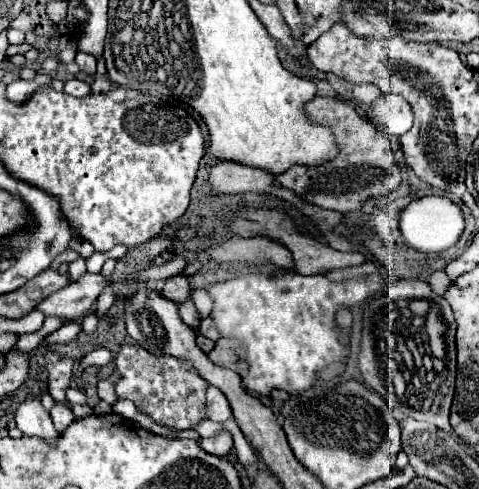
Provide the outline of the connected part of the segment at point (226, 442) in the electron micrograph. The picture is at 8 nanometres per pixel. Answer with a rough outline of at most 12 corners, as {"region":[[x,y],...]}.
{"region":[[228,430],[202,438],[208,454],[228,456],[234,440]]}

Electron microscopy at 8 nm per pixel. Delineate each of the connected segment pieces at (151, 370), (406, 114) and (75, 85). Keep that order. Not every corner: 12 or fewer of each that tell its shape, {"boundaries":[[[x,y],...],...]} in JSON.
{"boundaries":[[[138,344],[116,356],[116,394],[156,422],[204,420],[206,380]],[[398,94],[370,104],[372,116],[400,136],[412,128],[412,108]],[[72,78],[64,84],[64,92],[70,96],[90,94],[86,82]]]}

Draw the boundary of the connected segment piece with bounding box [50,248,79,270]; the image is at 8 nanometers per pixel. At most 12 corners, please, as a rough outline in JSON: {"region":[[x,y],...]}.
{"region":[[68,248],[55,258],[50,268],[58,270],[70,263],[79,255]]}

